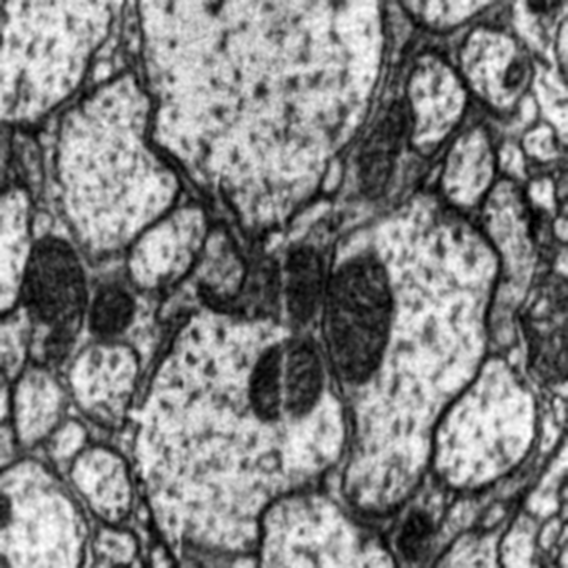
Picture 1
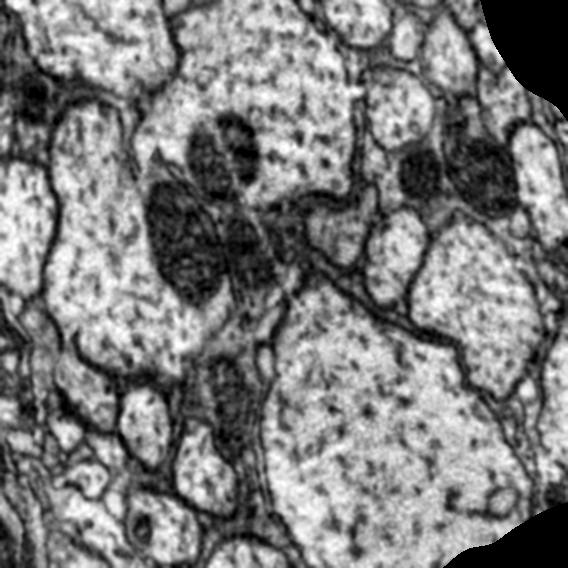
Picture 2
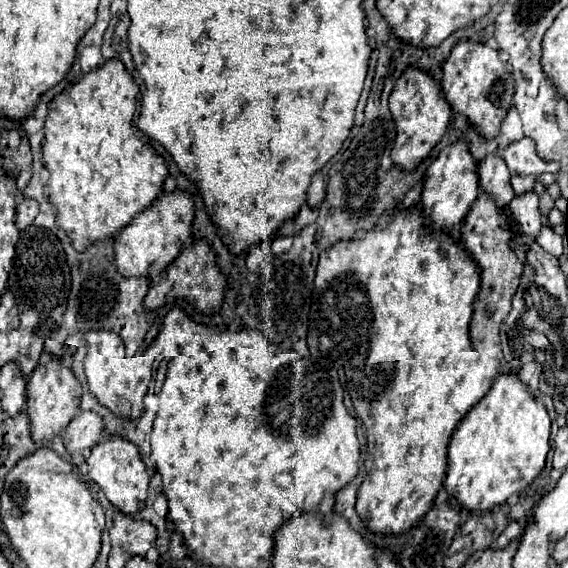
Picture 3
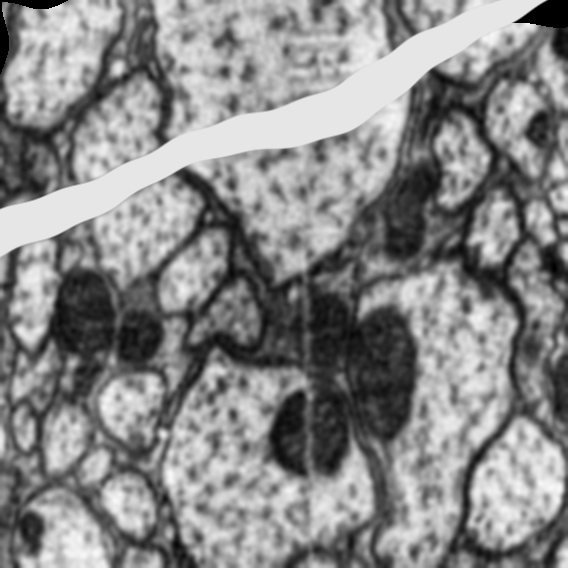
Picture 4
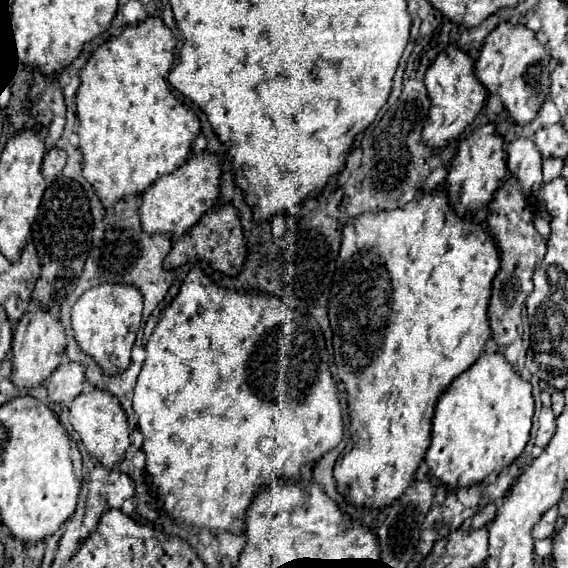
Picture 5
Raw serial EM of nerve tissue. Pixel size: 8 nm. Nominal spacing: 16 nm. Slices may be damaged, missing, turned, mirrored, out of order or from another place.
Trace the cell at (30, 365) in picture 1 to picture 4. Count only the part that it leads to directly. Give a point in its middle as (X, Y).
(66, 431)

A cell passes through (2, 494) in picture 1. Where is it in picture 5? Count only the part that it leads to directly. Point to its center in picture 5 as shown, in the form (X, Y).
(25, 455)

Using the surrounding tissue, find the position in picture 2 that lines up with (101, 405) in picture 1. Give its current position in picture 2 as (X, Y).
(390, 86)

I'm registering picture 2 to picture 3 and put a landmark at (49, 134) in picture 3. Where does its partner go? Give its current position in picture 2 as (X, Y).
(531, 303)

